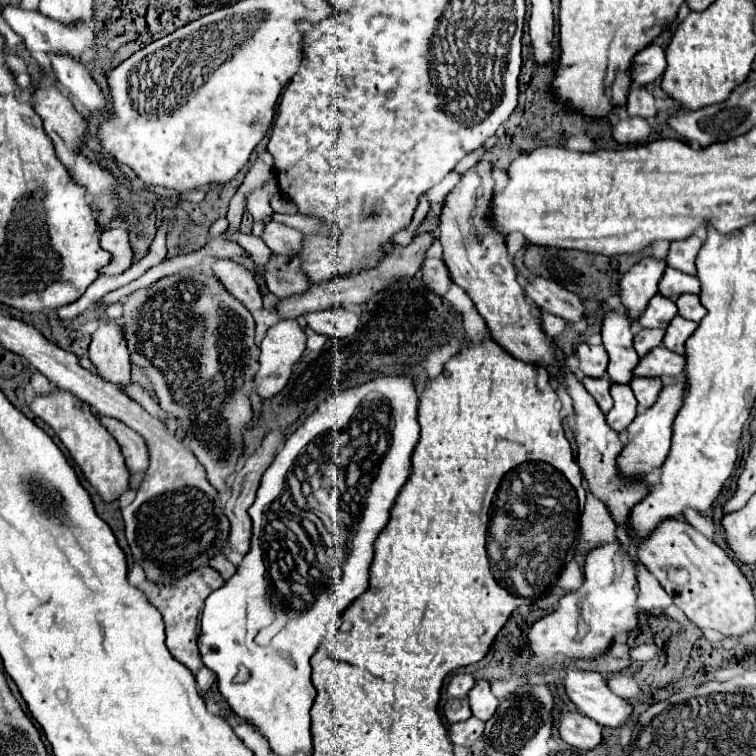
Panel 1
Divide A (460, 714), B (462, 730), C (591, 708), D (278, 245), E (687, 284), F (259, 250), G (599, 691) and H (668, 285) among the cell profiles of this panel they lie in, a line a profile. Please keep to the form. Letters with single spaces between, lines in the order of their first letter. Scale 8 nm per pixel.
A
B
C G
D
E H
F

